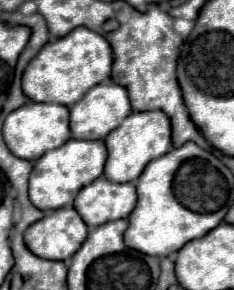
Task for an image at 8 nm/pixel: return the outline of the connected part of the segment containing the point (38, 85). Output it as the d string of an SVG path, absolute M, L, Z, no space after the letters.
M79 26L67 36L43 46L43 50L29 62L23 72L23 92L33 102L57 102L63 106L73 106L79 98L83 98L83 94L87 94L87 90L91 90L91 86L109 80L111 64L113 52L109 42L101 34Z

